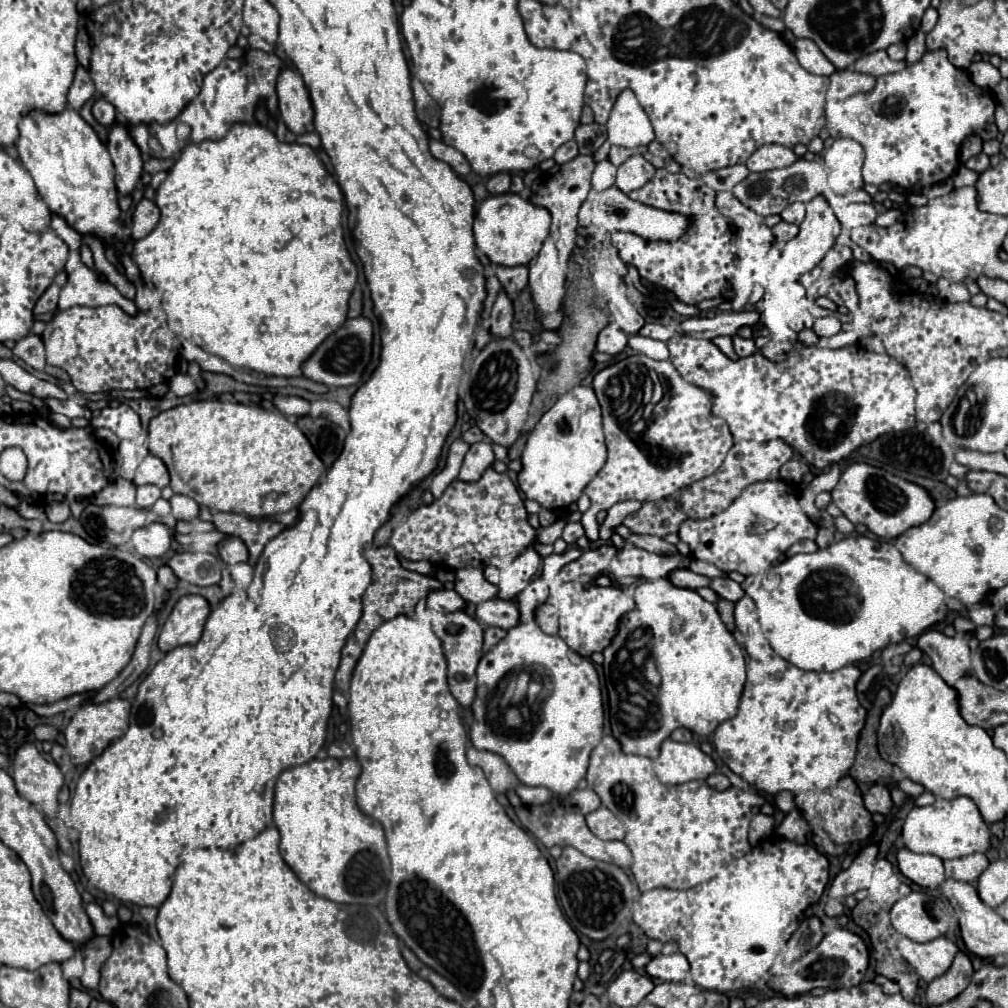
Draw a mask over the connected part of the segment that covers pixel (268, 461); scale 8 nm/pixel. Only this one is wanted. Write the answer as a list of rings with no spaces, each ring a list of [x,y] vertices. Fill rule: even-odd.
[[[193,401],[169,411],[159,413],[149,425],[151,439],[163,437],[156,446],[156,455],[165,463],[170,479],[170,487],[175,494],[193,497],[201,507],[211,511],[239,513],[253,519],[273,517],[295,509],[307,491],[321,479],[325,465],[313,451],[301,429],[289,421],[285,415],[267,411],[257,405],[241,405],[229,401]]]

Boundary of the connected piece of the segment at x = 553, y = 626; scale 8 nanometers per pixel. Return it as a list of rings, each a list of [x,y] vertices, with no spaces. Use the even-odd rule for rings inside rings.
[[[543,603],[535,609],[535,621],[541,627],[543,633],[547,635],[555,635],[557,633],[557,615],[555,615],[555,607],[549,603]]]

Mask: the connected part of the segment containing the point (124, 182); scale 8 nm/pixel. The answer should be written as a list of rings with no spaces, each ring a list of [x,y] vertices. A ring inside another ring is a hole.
[[[115,125],[109,131],[107,149],[115,165],[115,185],[119,195],[129,195],[143,173],[143,159],[137,145],[131,141],[125,125]]]

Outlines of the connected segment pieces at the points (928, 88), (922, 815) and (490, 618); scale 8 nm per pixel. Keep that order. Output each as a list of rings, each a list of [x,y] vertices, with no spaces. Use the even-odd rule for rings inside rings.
[[[927,51],[917,63],[907,65],[899,73],[877,77],[873,93],[853,95],[843,101],[825,103],[825,119],[831,137],[851,137],[865,149],[862,168],[864,183],[871,185],[899,185],[903,189],[923,191],[941,181],[949,181],[959,167],[959,145],[969,133],[981,131],[987,123],[993,123],[995,97],[991,91],[977,87],[963,69],[949,63],[945,51]]]
[[[969,797],[951,801],[937,799],[927,807],[913,807],[903,823],[903,843],[913,853],[931,853],[941,859],[965,857],[971,853],[985,853],[989,849],[989,825],[983,821],[977,805]]]
[[[489,599],[477,605],[475,617],[483,625],[501,627],[505,631],[519,625],[519,609],[513,601],[507,601],[507,599]]]

